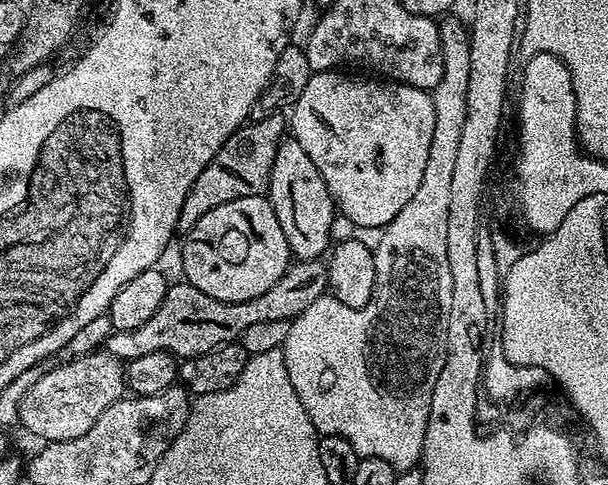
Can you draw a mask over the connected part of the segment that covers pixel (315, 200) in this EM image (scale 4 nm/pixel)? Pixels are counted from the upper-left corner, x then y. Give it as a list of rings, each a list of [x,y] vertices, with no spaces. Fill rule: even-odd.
[[[292,136],[285,137],[277,148],[267,193],[291,255],[297,261],[321,259],[332,242],[331,226],[336,215],[334,200],[312,158]]]

